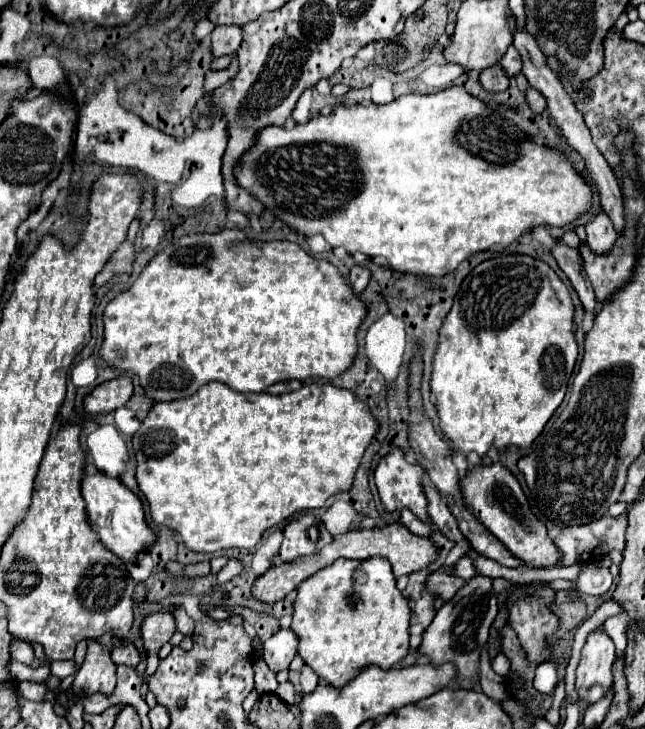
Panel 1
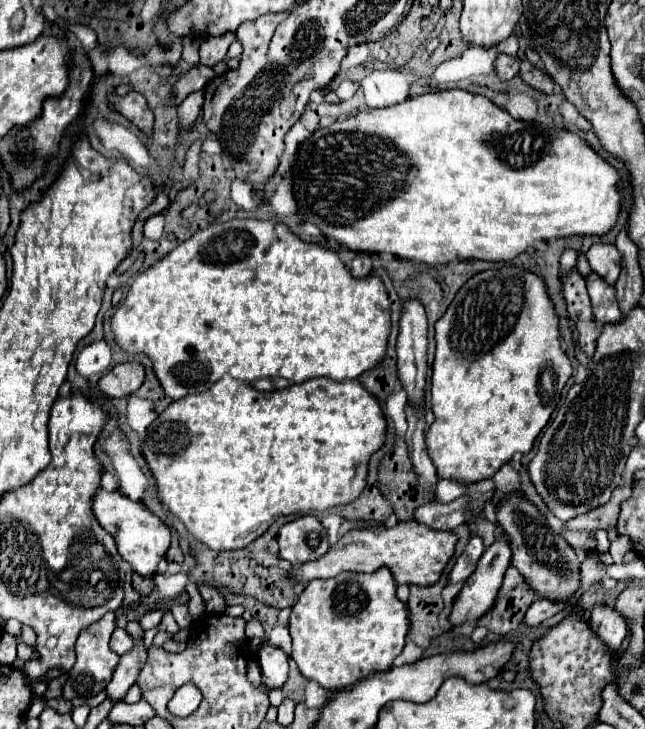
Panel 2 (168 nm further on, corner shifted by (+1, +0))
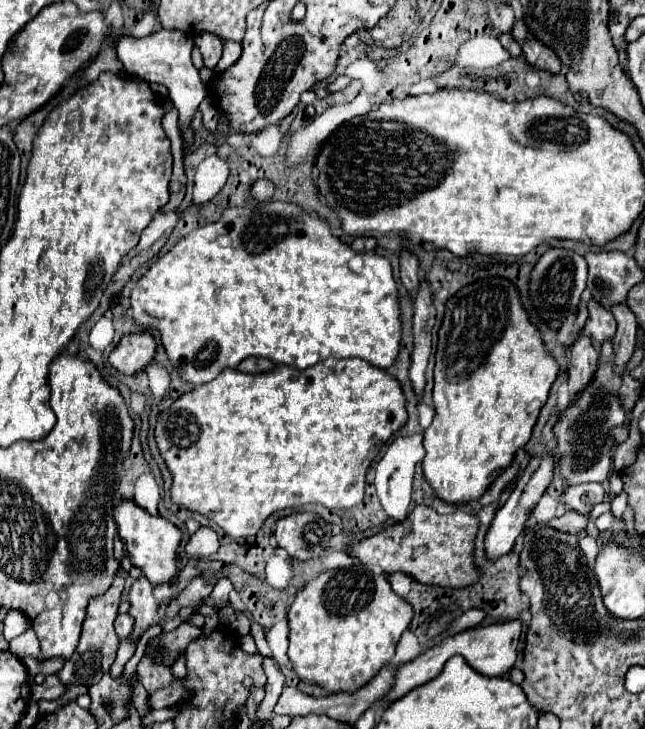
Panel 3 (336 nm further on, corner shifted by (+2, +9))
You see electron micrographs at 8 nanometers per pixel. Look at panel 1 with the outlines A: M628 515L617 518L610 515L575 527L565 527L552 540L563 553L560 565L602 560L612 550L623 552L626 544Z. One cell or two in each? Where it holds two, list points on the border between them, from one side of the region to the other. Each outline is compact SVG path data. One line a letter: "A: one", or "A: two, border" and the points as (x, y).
A: one

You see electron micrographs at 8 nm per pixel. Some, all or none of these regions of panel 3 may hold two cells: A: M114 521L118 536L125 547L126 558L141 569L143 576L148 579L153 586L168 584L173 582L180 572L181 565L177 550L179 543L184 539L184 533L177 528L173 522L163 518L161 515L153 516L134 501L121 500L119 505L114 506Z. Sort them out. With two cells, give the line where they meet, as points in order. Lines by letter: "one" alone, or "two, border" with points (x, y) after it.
A: one

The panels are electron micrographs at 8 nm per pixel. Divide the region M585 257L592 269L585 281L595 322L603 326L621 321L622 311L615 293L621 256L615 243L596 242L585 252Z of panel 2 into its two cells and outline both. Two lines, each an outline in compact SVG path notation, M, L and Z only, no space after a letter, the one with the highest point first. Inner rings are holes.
M614 242L592 244L585 252L585 257L593 273L598 274L608 284L615 285L621 272L621 256Z
M590 272L585 278L594 320L598 325L616 323L623 319L622 311L615 293L615 285L603 281L598 274Z

